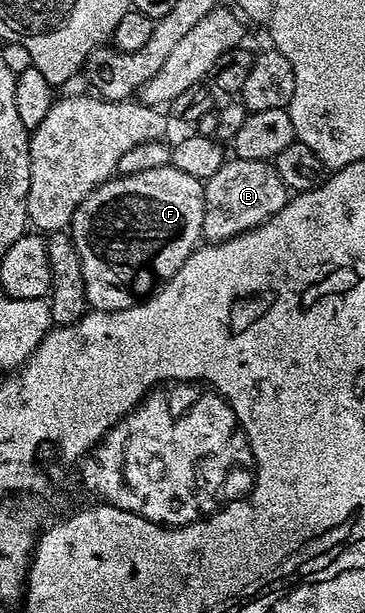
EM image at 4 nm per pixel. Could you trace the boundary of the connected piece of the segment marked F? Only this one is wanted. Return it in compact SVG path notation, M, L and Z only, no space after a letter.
M171 163L140 174L115 175L105 180L80 202L70 219L69 233L82 259L86 303L99 312L124 310L139 303L159 287L160 282L171 280L202 240L204 222L205 183L178 170Z

